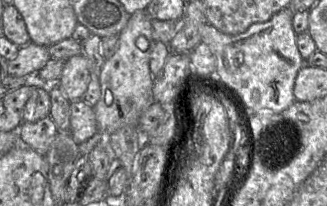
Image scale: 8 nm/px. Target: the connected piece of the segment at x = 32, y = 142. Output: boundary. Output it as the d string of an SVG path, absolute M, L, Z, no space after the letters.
M50 116L36 122L22 122L16 130L20 144L45 156L57 134L57 127Z

